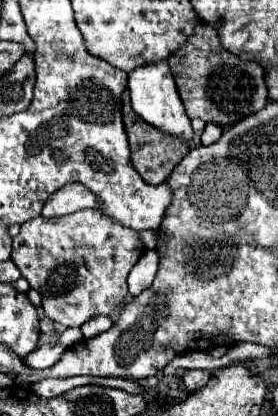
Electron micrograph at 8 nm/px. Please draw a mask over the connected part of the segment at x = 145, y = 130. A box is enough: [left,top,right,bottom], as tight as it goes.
[122,92,188,186]

